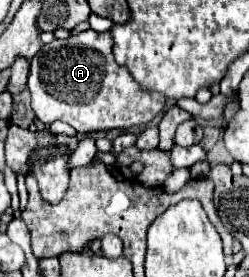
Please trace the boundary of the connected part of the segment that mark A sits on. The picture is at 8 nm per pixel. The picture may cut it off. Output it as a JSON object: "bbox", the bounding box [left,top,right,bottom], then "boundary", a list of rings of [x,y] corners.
{"bbox":[27,32,165,132],"boundary":[[[81,32],[67,40],[53,40],[31,58],[31,72],[27,88],[31,92],[31,108],[43,124],[63,120],[77,132],[99,130],[127,130],[131,126],[151,122],[165,106],[159,92],[141,90],[123,66],[113,58],[113,38],[109,32]]]}

